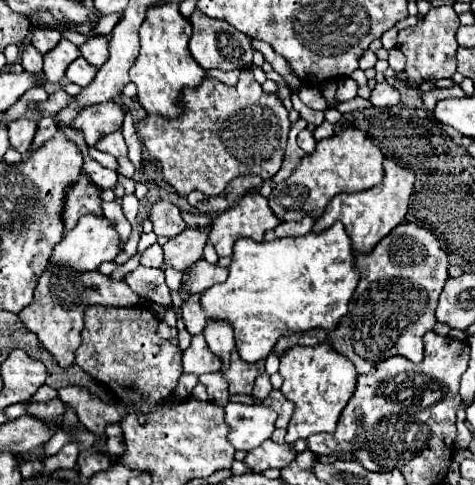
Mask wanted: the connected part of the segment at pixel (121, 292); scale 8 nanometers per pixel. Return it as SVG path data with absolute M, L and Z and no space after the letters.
M50 265L38 279L38 285L34 289L34 301L18 315L22 323L42 341L46 351L52 353L58 365L66 369L74 363L74 353L80 347L84 309L88 305L134 307L138 305L138 295L134 295L134 291L130 291L124 281L114 281L100 271L70 271L68 267Z

